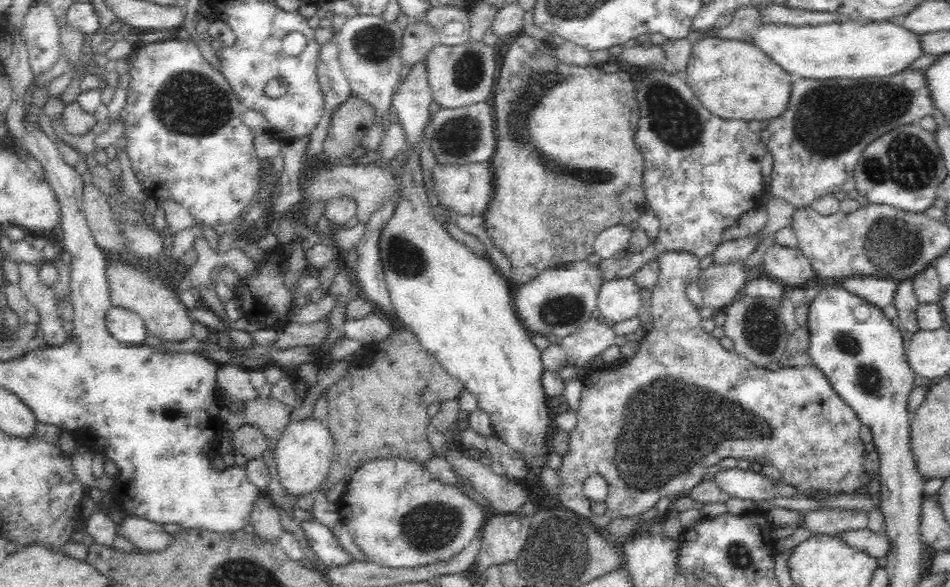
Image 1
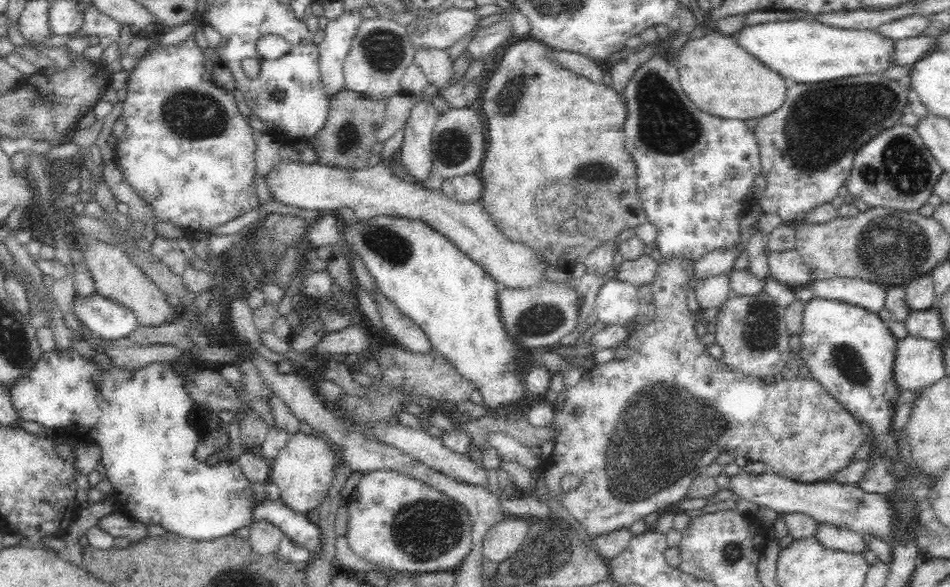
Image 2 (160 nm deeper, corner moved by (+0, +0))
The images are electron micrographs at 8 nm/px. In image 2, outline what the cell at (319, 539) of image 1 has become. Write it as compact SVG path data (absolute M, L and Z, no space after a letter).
M263 500L258 502L254 510L256 520L268 520L274 523L281 532L293 542L306 548L311 554L316 554L322 547L322 532L319 524L314 524L307 514L298 514L283 505L283 502Z

